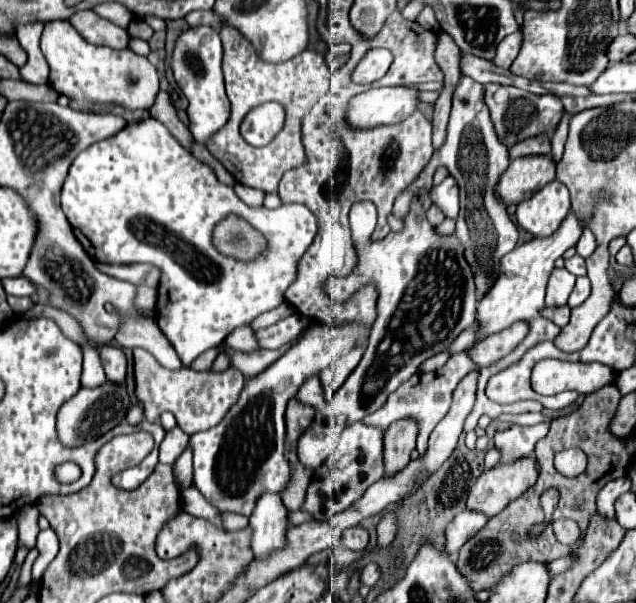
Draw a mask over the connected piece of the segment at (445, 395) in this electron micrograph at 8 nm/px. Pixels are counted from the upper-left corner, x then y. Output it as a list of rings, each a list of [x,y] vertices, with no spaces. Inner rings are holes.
[[[459,353],[459,355],[451,357],[445,363],[445,367],[441,367],[435,373],[415,373],[411,379],[407,379],[405,383],[401,383],[401,387],[397,391],[393,391],[393,395],[389,395],[389,399],[377,411],[373,411],[373,415],[367,415],[363,419],[363,423],[369,425],[369,427],[381,427],[381,431],[385,433],[391,423],[401,421],[401,419],[413,419],[419,425],[419,435],[417,435],[417,447],[415,449],[419,451],[419,455],[425,455],[425,451],[427,451],[427,439],[429,439],[431,431],[435,429],[435,425],[447,413],[453,389],[473,369],[479,369],[479,367],[465,353]]]

